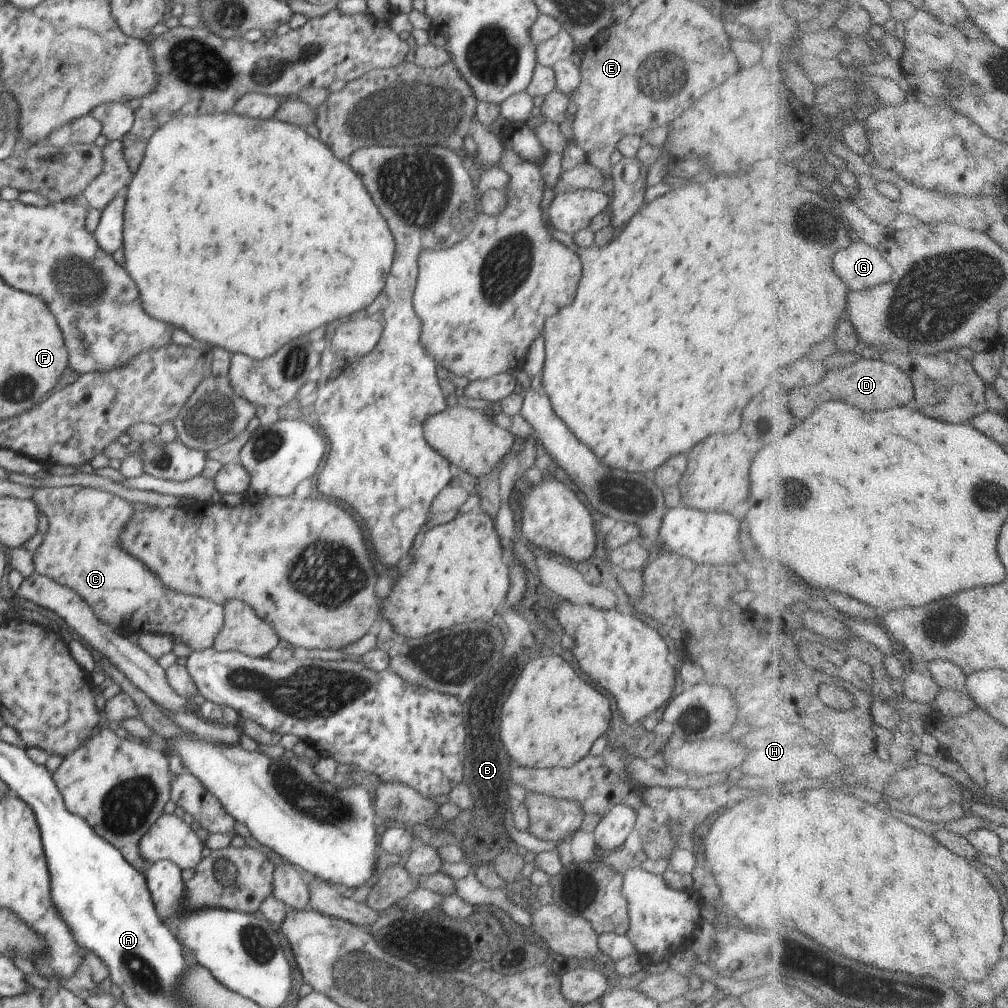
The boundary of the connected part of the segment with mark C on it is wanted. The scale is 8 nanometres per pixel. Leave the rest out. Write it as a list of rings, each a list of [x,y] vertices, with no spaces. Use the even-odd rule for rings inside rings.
[[[85,486],[39,488],[31,500],[48,517],[48,532],[33,553],[35,573],[76,592],[96,618],[112,628],[169,635],[188,644],[192,651],[213,648],[214,638],[224,623],[225,606],[169,590],[142,560],[121,550],[122,532],[126,532],[136,512],[132,502]]]

